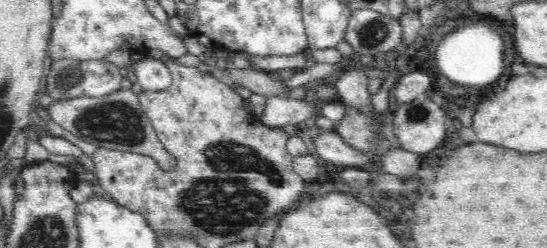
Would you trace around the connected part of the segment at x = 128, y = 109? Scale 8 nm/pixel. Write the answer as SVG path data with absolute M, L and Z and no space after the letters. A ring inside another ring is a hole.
M119 89L102 97L79 97L63 102L52 102L48 114L51 121L59 124L79 140L121 153L137 153L154 158L163 170L173 170L177 159L165 150L154 133L151 121L141 109L137 95L131 89Z

